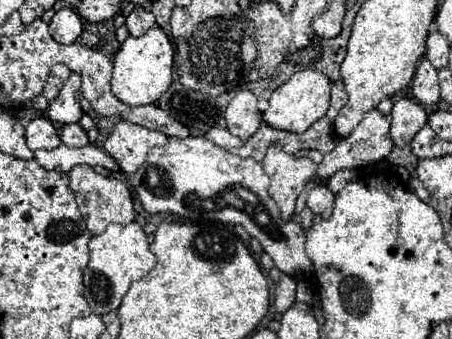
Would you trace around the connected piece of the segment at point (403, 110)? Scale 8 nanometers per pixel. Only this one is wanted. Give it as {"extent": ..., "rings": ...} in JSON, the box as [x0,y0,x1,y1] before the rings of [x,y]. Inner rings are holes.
{"extent":[390,97,428,145],"rings":[[[404,97],[394,103],[392,107],[392,127],[390,135],[396,145],[408,145],[414,135],[426,125],[428,115],[420,101],[412,97]]]}

